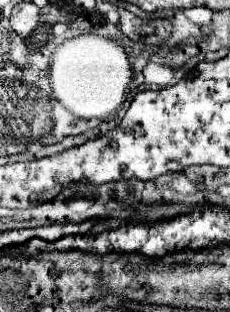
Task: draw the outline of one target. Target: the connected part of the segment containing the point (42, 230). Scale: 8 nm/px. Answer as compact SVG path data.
M93 221L81 223L81 225L49 225L49 227L37 227L37 229L25 229L25 241L39 237L43 241L57 241L65 235L77 235L77 231L89 231Z

